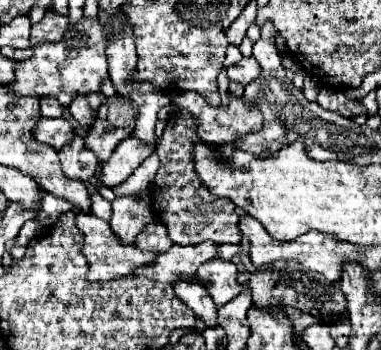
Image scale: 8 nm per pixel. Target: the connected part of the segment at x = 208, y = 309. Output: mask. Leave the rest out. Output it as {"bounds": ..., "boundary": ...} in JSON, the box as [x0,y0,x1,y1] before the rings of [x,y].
{"bounds":[175,282,217,326],"boundary":[[[175,282],[175,296],[185,302],[207,326],[217,326],[217,308],[209,296],[209,292],[205,290],[205,286],[201,284],[193,284],[193,282]]]}

